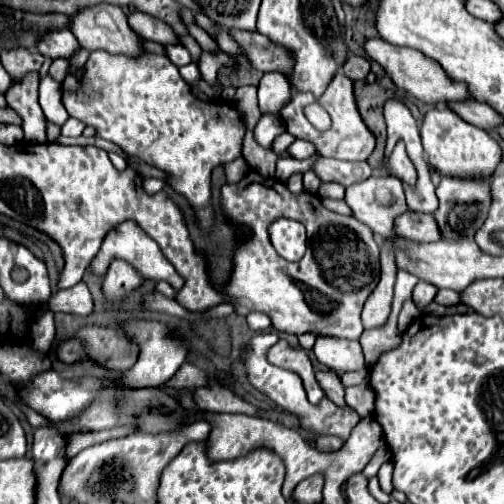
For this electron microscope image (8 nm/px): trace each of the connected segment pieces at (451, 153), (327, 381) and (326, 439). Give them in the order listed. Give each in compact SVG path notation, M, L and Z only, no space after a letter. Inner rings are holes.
M433 108L431 112L427 112L423 116L419 132L429 164L445 176L491 176L497 162L501 160L499 144L485 130L479 130L465 120L459 120L459 116L451 112L451 108Z
M335 370L317 372L315 378L317 378L317 382L323 388L323 392L325 392L327 398L331 398L335 404L341 404L341 406L345 404L345 400L343 400L343 386L341 386L339 376L337 376Z
M323 436L317 440L317 450L323 450L323 452L335 452L343 446L343 440L335 438L335 436Z

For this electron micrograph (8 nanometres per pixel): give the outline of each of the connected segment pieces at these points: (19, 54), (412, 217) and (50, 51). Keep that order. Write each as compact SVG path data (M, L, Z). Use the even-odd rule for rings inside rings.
M5 50L1 54L1 64L9 72L13 80L21 80L29 72L37 72L43 64L43 56L39 52L29 52L29 50Z
M411 210L395 220L395 234L415 242L437 242L443 238L431 214L419 214Z
M55 30L51 32L49 36L45 36L37 50L43 54L43 56L49 56L51 60L55 58L65 58L67 62L73 60L73 56L77 54L79 50L79 42L75 40L75 36L71 34L71 30Z

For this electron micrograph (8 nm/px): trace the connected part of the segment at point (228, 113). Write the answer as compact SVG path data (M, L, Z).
M91 52L87 62L75 72L69 72L61 86L63 86L63 104L69 116L81 120L85 126L95 128L95 136L117 144L119 148L123 148L125 154L169 172L173 178L173 188L185 194L189 202L195 206L201 226L207 230L213 224L213 214L209 204L211 170L223 162L231 162L241 156L241 146L247 132L245 112L241 112L233 100L231 102L199 100L197 104L197 96L191 92L189 84L179 76L177 66L169 58L149 52L147 56L135 60L125 56L111 56L107 52Z

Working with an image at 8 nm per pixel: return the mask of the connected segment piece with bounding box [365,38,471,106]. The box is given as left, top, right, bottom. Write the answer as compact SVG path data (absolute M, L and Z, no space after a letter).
M373 38L367 40L365 44L367 56L371 60L377 60L393 78L397 88L407 90L409 94L413 94L417 100L423 100L431 106L439 106L439 104L447 104L451 100L471 100L471 92L467 92L467 84L459 84L455 80L451 80L451 76L447 76L443 72L443 68L439 68L435 64L435 60L429 60L427 56L423 56L419 50L413 48L401 48L401 46L393 46L387 44L381 38Z

